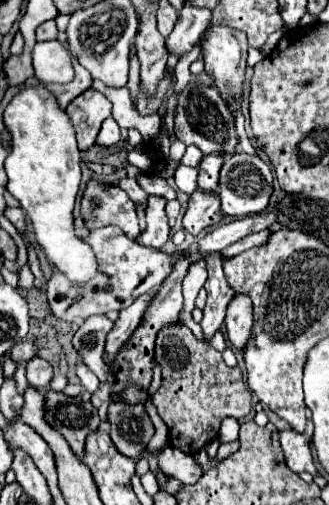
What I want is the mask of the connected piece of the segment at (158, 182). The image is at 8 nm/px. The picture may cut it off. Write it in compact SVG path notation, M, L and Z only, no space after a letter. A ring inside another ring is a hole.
M142 174L138 177L138 183L148 196L162 196L167 201L177 198L176 191L167 184L166 179L157 175Z

